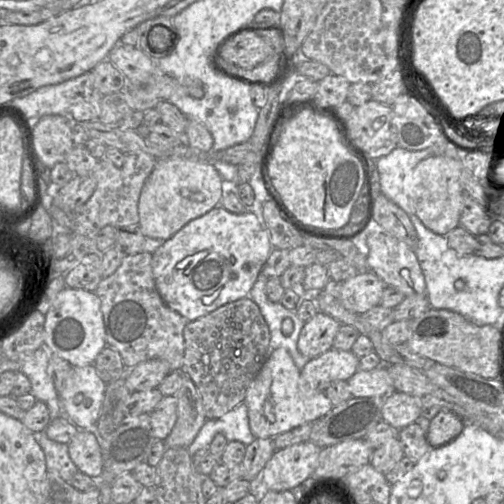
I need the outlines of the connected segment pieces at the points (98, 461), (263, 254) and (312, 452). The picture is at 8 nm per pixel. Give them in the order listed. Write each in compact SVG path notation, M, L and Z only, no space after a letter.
M79 429L67 445L69 456L78 470L92 478L99 478L104 460L96 436L85 429Z
M218 205L189 221L152 253L155 285L169 308L192 321L227 303L248 297L272 250L269 232L255 213L234 214Z
M310 440L276 449L257 478L268 490L293 490L313 477L321 449Z

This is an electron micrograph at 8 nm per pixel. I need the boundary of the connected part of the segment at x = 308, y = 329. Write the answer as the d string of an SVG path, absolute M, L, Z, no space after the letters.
M317 312L302 327L297 347L298 350L311 359L333 348L333 340L341 323L332 316Z

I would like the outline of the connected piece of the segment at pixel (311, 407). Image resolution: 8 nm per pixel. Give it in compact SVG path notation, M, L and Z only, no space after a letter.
M282 347L272 349L260 371L250 383L244 404L247 406L249 427L255 438L273 439L325 415L333 404L322 392L314 392L302 382L300 369L290 353Z

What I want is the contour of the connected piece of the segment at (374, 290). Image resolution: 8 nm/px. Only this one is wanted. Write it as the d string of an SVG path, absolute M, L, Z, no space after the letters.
M357 271L342 282L338 301L358 315L380 304L386 284L372 271Z

